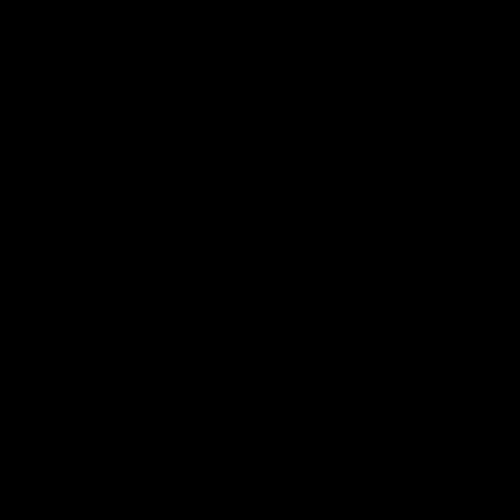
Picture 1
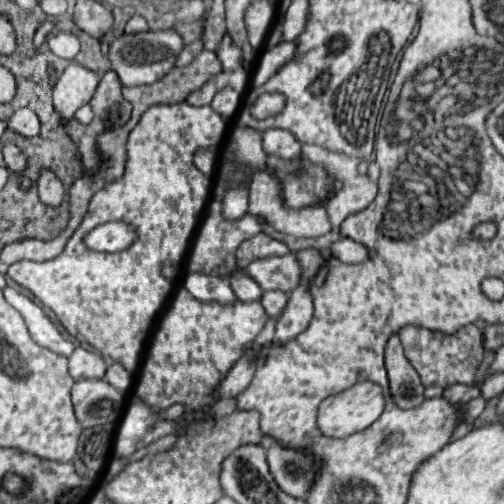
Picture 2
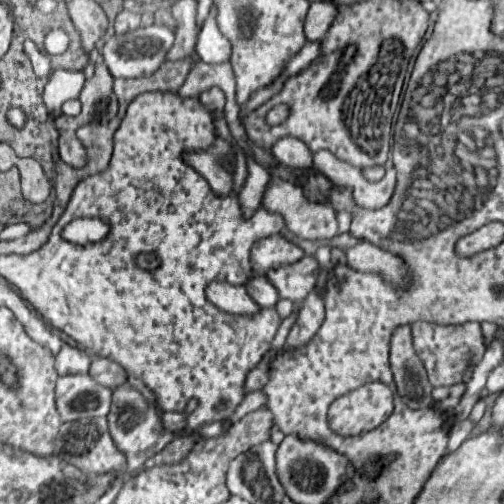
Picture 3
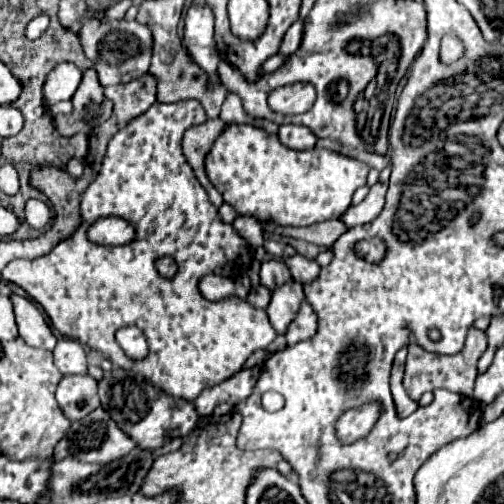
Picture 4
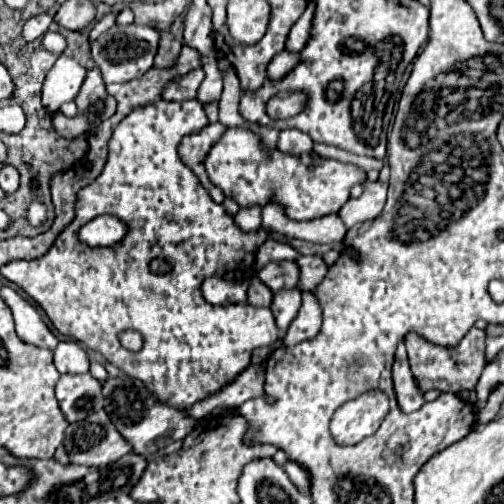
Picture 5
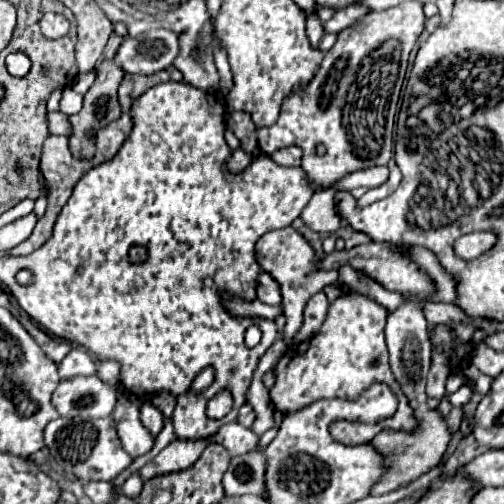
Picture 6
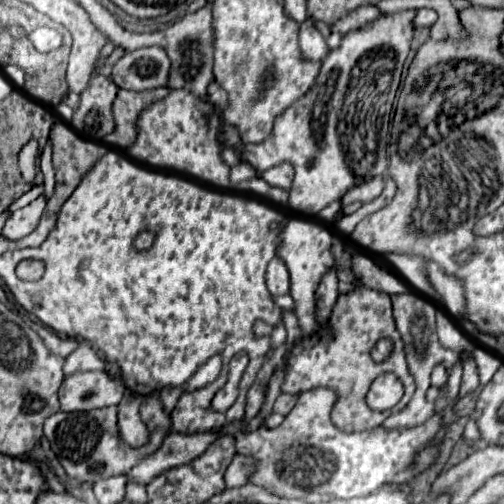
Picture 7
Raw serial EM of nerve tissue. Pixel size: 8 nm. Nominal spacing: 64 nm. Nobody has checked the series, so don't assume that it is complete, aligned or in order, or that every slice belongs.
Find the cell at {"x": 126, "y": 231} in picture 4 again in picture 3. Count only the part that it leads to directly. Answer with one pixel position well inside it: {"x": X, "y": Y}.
{"x": 91, "y": 231}

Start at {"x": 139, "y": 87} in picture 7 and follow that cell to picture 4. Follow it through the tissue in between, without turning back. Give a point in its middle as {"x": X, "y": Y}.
{"x": 122, "y": 51}

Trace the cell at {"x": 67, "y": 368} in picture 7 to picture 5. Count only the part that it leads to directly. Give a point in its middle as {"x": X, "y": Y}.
{"x": 69, "y": 359}

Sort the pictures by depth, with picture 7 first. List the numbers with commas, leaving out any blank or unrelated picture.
7, 6, 3, 2, 5, 4

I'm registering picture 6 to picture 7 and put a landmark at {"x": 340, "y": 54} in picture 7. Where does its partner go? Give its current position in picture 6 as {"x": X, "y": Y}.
{"x": 343, "y": 50}

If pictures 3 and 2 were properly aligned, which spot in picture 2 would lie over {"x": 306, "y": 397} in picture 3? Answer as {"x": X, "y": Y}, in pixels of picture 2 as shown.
{"x": 294, "y": 393}

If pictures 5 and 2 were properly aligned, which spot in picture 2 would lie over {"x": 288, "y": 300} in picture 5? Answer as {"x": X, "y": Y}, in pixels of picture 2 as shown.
{"x": 276, "y": 296}

